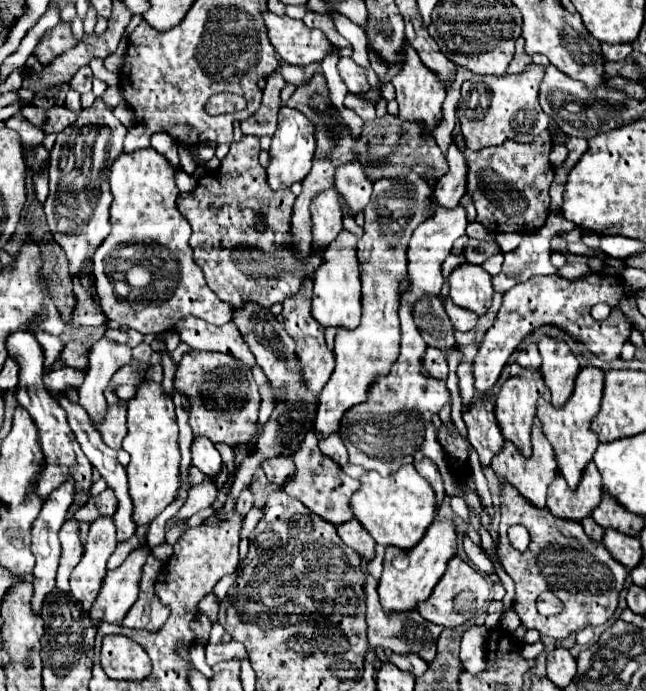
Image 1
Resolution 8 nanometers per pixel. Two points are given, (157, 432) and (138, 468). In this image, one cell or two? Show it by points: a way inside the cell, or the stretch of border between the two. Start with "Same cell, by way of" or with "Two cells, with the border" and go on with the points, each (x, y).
Same cell, by way of (154, 457)

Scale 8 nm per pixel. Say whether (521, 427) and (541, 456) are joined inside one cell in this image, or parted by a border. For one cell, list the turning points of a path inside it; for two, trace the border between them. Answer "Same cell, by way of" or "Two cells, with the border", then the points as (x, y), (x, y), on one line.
Two cells, with the border (504, 439), (512, 441), (512, 444), (515, 444), (516, 448), (524, 456), (530, 457), (532, 453), (530, 434), (536, 416)

